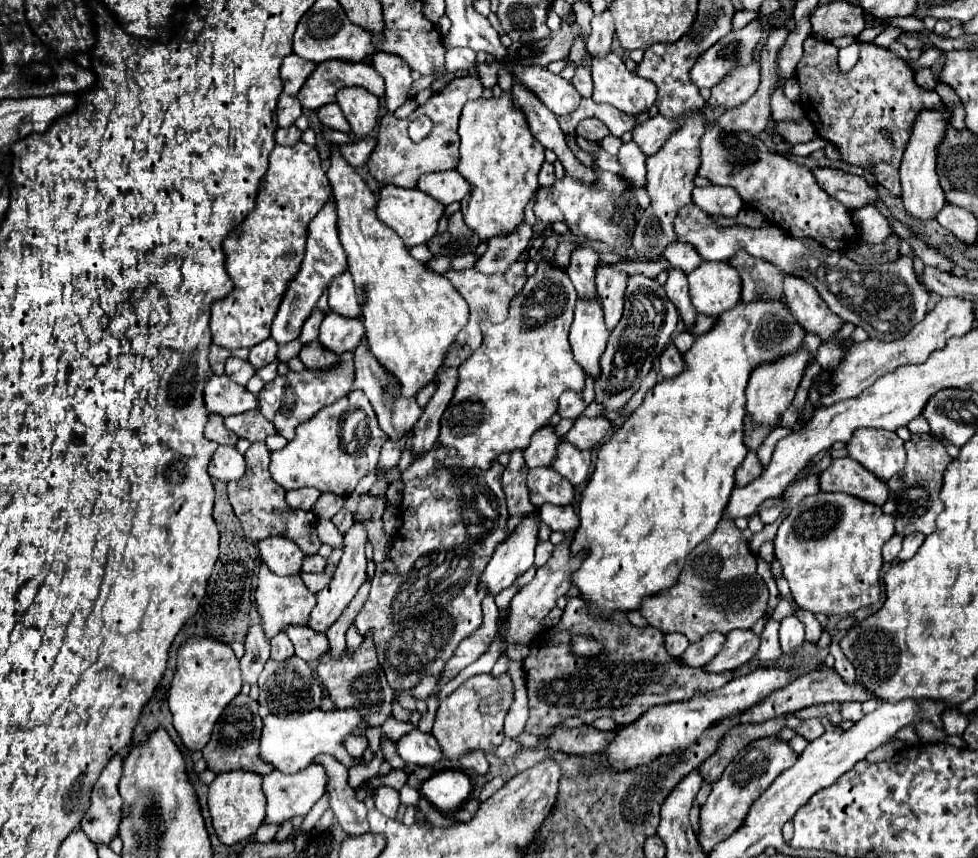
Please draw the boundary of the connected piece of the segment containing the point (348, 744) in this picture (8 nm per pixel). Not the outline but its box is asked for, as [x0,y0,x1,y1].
[343,734,367,758]

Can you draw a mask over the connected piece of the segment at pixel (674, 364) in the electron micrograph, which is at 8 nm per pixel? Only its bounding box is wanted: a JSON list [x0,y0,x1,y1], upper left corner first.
[661,344,685,378]

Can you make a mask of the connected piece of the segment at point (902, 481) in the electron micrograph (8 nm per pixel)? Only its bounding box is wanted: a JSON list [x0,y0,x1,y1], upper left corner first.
[883,434,953,536]

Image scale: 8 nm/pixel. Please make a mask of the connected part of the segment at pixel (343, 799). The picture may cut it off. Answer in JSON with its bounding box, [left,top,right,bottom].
[313,754,369,836]

